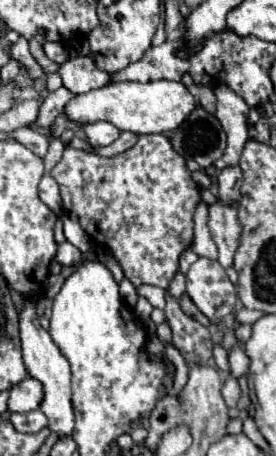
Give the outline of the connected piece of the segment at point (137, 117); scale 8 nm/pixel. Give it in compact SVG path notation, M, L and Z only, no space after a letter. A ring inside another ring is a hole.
M149 81L149 83L109 83L101 89L75 95L67 105L65 113L77 123L95 123L109 121L121 131L131 131L137 135L143 133L169 133L177 129L189 113L197 107L197 99L189 93L183 83L177 81Z

